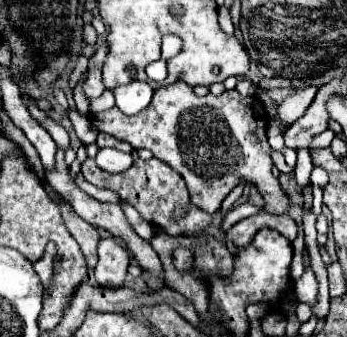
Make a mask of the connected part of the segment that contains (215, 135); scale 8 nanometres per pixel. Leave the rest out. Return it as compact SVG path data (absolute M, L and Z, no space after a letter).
M176 80L176 84L156 90L150 106L136 116L126 116L118 108L112 108L108 112L90 116L90 120L98 132L106 132L118 140L130 142L136 150L140 148L152 150L154 158L166 162L184 178L192 202L204 212L214 214L220 208L222 200L228 196L228 192L234 188L234 182L244 178L244 180L252 180L258 186L258 190L264 196L264 210L268 214L288 214L288 198L282 192L278 180L272 176L270 146L266 140L268 114L262 100L256 96L244 98L236 90L226 90L222 96L206 94L198 98L194 90L188 88L188 84L184 84L184 80Z

